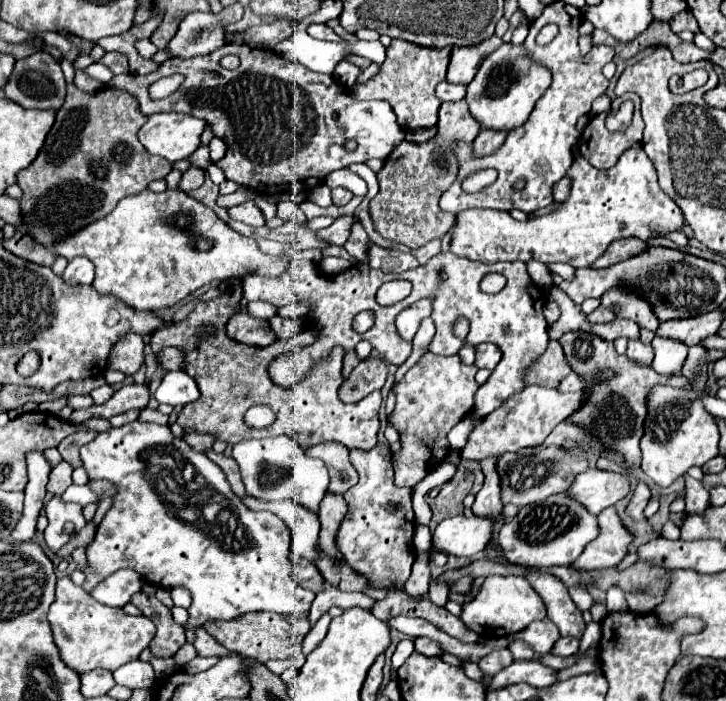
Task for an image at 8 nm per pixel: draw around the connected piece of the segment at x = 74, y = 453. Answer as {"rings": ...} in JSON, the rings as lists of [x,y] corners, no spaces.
{"rings":[[[80,431],[80,433],[74,433],[74,435],[66,437],[66,439],[58,445],[58,451],[62,453],[64,461],[68,461],[68,463],[76,469],[76,467],[82,465],[80,455],[78,455],[80,447],[86,445],[86,443],[90,443],[94,437],[96,437],[96,433],[92,433],[92,431]]]}

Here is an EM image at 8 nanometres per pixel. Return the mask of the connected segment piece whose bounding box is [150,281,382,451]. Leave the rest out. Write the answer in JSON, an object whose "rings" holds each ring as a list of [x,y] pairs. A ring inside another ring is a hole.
{"rings":[[[236,281],[232,289],[226,291],[222,297],[218,297],[216,301],[200,303],[184,321],[166,329],[158,329],[150,339],[154,353],[168,345],[182,347],[188,353],[184,371],[192,379],[196,379],[200,389],[200,399],[194,401],[192,405],[186,405],[186,409],[182,409],[182,413],[178,415],[178,425],[194,429],[196,433],[202,433],[202,435],[214,435],[216,441],[224,441],[224,443],[236,443],[244,437],[266,437],[266,435],[284,433],[284,435],[290,435],[302,449],[314,447],[316,443],[322,443],[322,441],[340,441],[348,445],[348,449],[364,449],[364,451],[376,447],[380,429],[379,410],[382,394],[380,390],[372,391],[370,395],[366,395],[362,401],[354,405],[342,403],[338,399],[336,391],[342,383],[340,357],[344,357],[344,349],[332,351],[332,357],[328,357],[324,365],[318,365],[316,369],[312,369],[312,373],[300,385],[292,389],[278,387],[268,379],[268,373],[266,373],[268,361],[272,361],[276,353],[282,353],[292,345],[312,343],[314,335],[312,331],[302,331],[288,341],[276,341],[270,347],[248,347],[248,345],[236,343],[228,339],[226,333],[222,333],[222,325],[226,325],[226,321],[240,307],[238,303],[240,299],[242,299],[242,285],[240,281]],[[202,323],[212,323],[216,327],[216,335],[208,339],[196,337],[196,331]],[[252,405],[268,405],[274,411],[276,421],[268,429],[248,427],[244,423],[244,413]]]}

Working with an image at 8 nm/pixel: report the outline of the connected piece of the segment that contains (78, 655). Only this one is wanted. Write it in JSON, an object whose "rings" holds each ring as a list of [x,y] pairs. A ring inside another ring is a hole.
{"rings":[[[70,577],[58,579],[56,601],[50,605],[48,621],[52,625],[54,641],[64,663],[78,673],[92,669],[116,671],[124,663],[136,661],[156,635],[156,625],[144,615],[126,615],[122,609],[98,603],[82,587],[74,585]]]}

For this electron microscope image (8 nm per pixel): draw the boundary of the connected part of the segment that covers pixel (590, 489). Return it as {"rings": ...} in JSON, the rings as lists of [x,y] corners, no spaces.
{"rings":[[[588,469],[572,481],[572,487],[568,487],[564,495],[578,501],[588,513],[598,515],[602,509],[626,497],[628,491],[630,491],[628,475],[602,469]]]}

